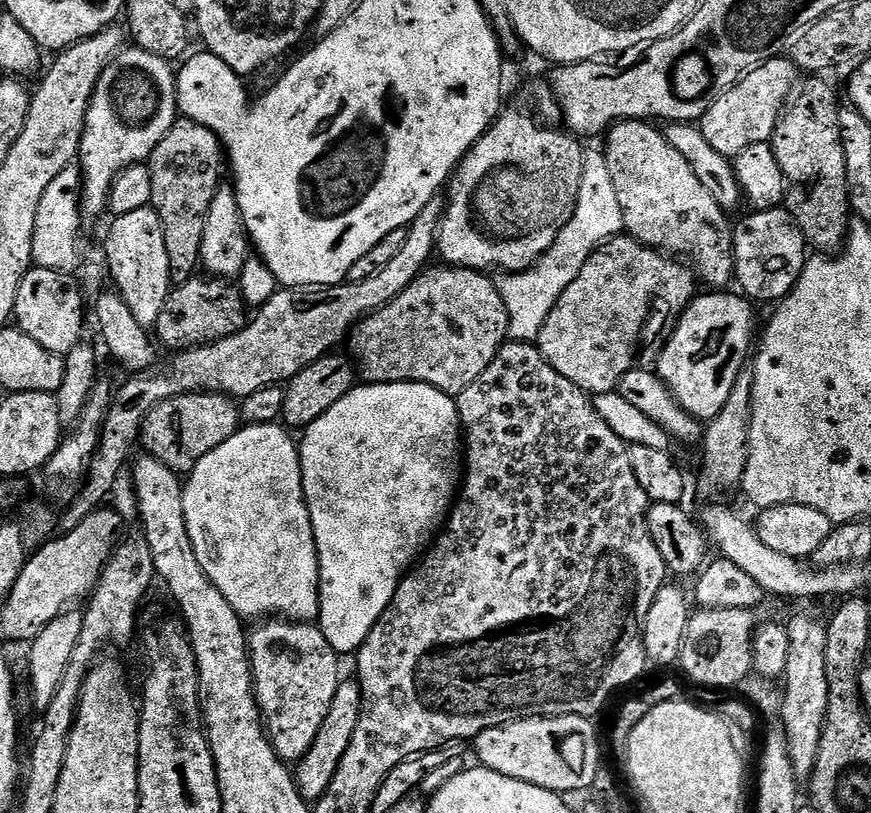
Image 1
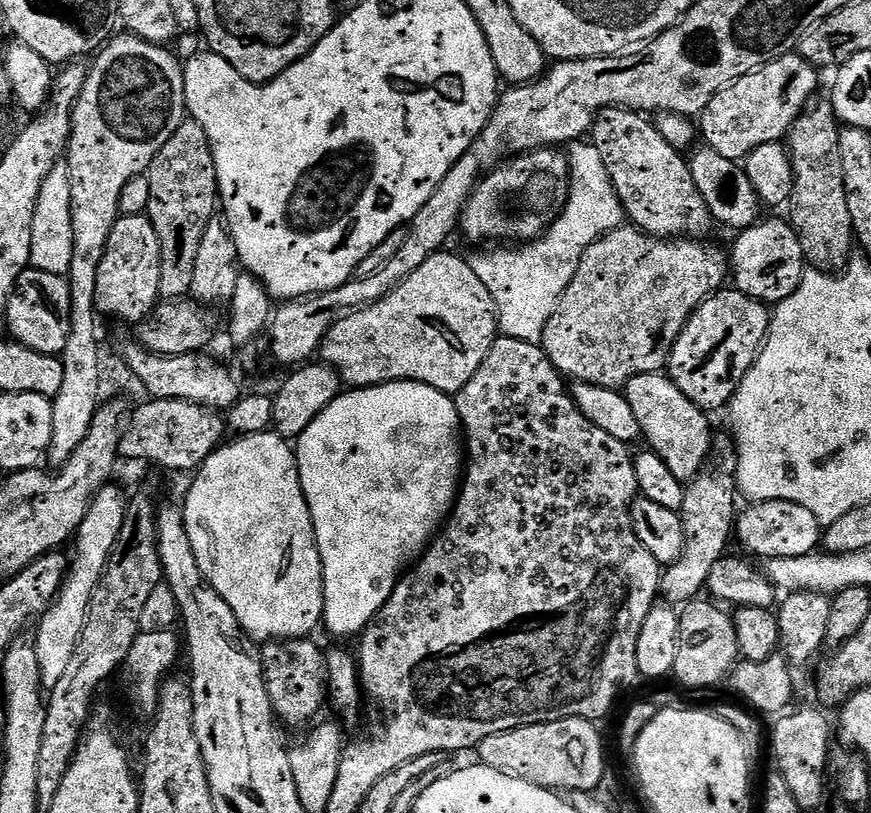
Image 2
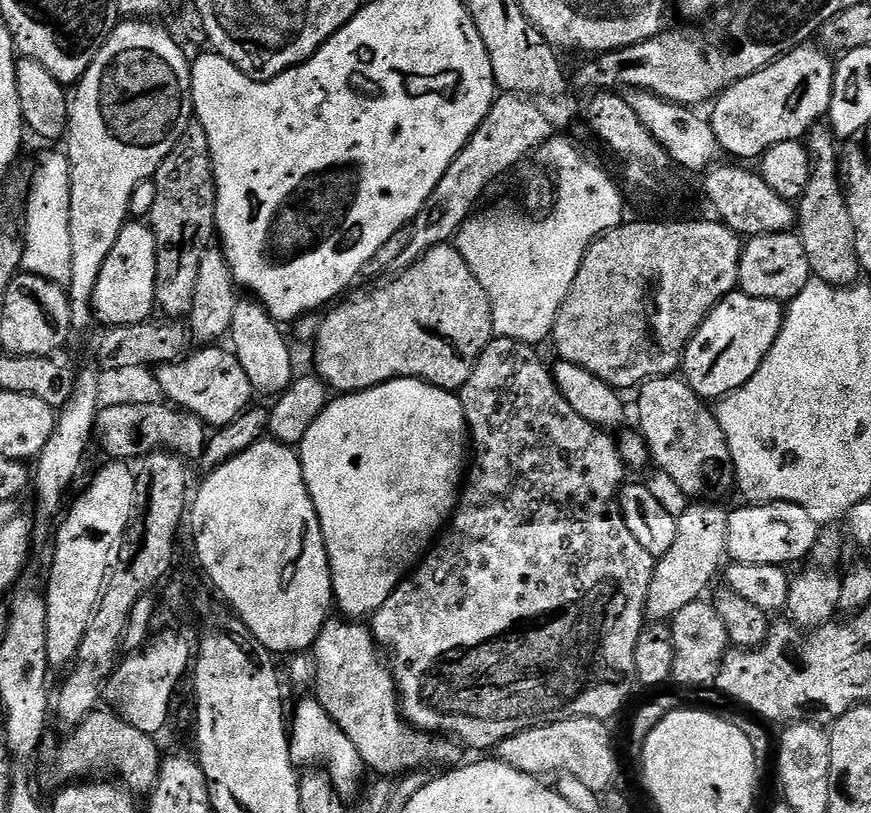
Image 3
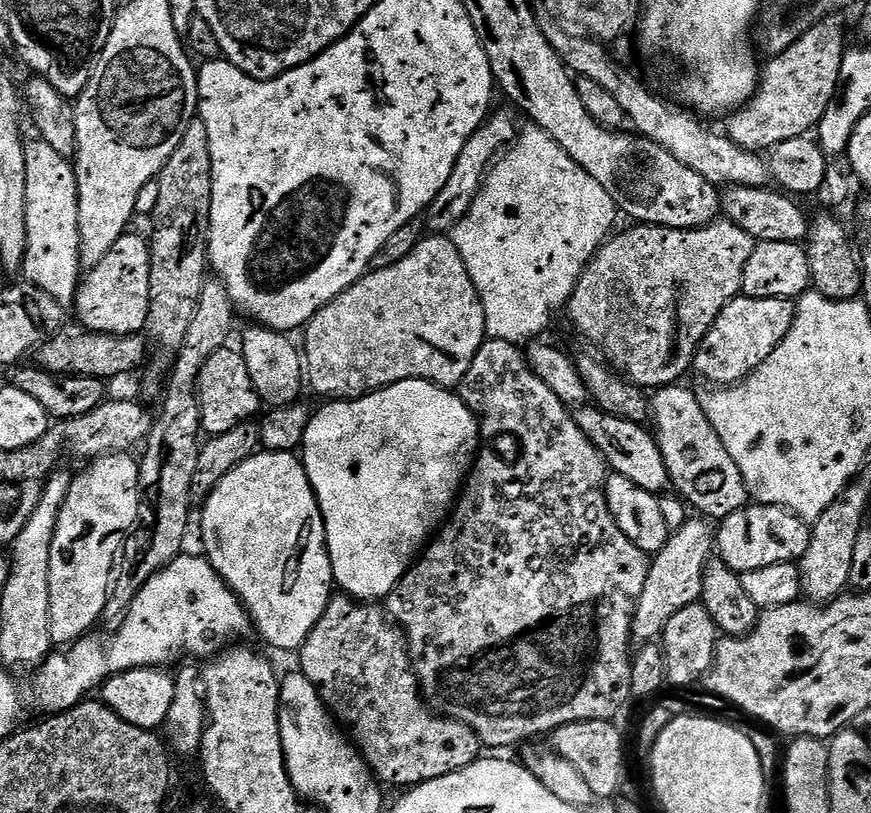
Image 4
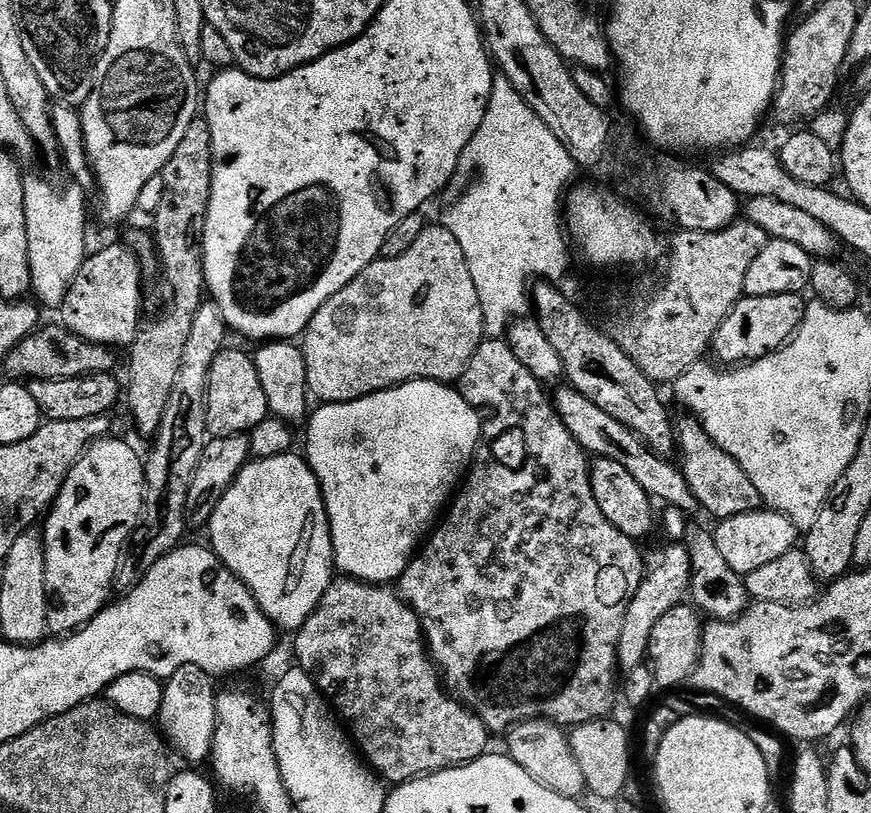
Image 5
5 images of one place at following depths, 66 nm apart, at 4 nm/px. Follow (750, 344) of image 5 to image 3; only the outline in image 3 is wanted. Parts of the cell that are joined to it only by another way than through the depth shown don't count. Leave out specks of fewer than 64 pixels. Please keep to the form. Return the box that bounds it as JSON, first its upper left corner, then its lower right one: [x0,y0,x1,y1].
[682,290,785,402]

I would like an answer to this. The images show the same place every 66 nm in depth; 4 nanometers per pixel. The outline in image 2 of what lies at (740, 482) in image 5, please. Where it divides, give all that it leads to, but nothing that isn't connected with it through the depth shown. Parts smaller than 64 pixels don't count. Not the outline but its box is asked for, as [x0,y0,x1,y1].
[622,374,714,482]

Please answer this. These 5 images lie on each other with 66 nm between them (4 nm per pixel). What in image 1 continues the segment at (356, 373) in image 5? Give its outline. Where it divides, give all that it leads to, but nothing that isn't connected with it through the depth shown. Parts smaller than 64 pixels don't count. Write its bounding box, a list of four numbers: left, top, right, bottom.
[347,266,509,394]

